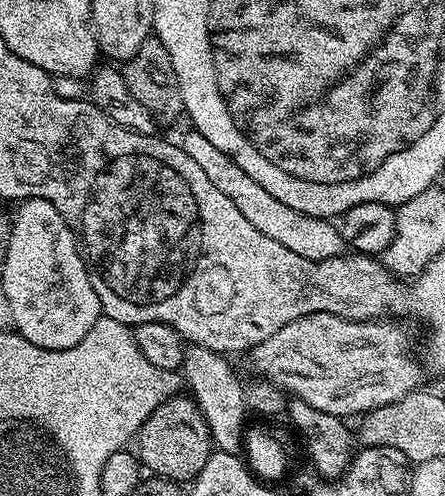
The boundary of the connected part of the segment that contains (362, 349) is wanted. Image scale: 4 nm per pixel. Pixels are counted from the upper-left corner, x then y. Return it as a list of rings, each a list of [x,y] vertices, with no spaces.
[[[332,313],[305,315],[293,323],[285,323],[277,335],[269,335],[265,343],[249,350],[251,365],[264,381],[272,381],[277,388],[294,400],[309,403],[317,411],[351,419],[354,413],[364,415],[385,404],[397,403],[403,396],[418,390],[419,380],[425,377],[420,358],[411,350],[411,337],[395,319],[382,321],[350,321]]]

